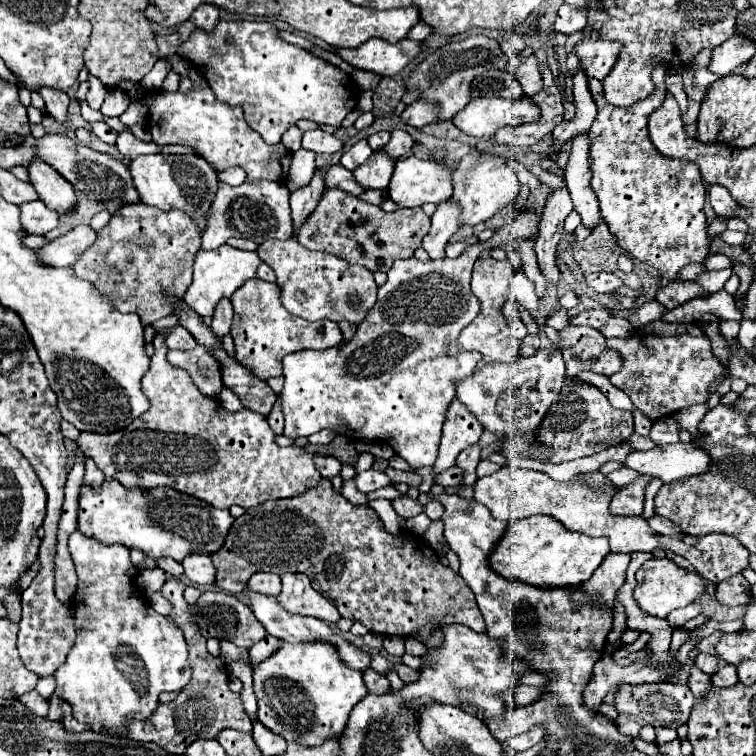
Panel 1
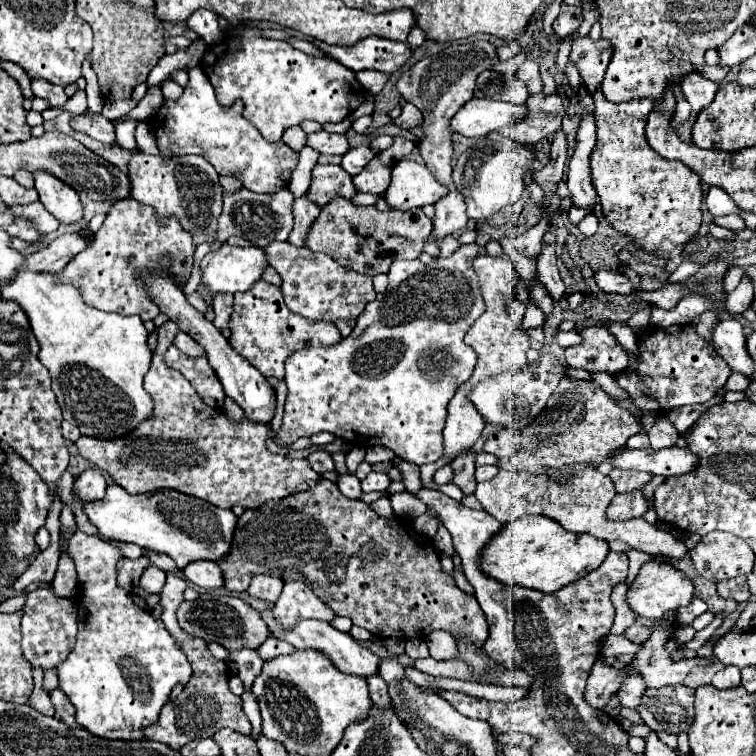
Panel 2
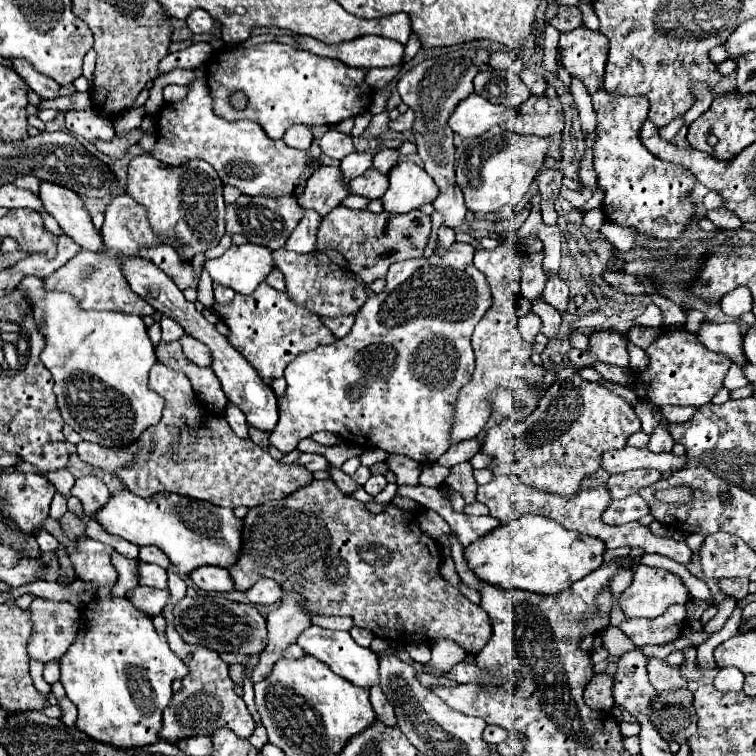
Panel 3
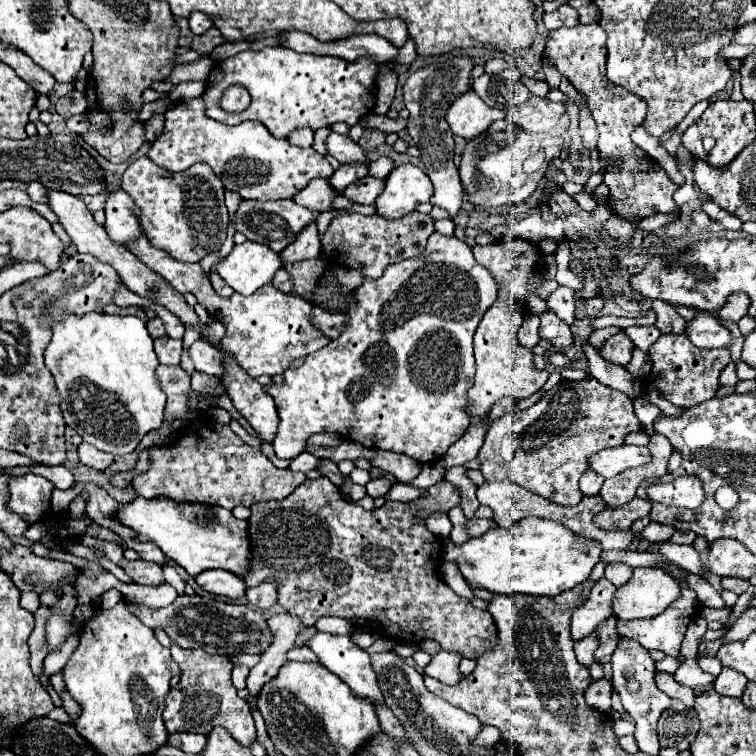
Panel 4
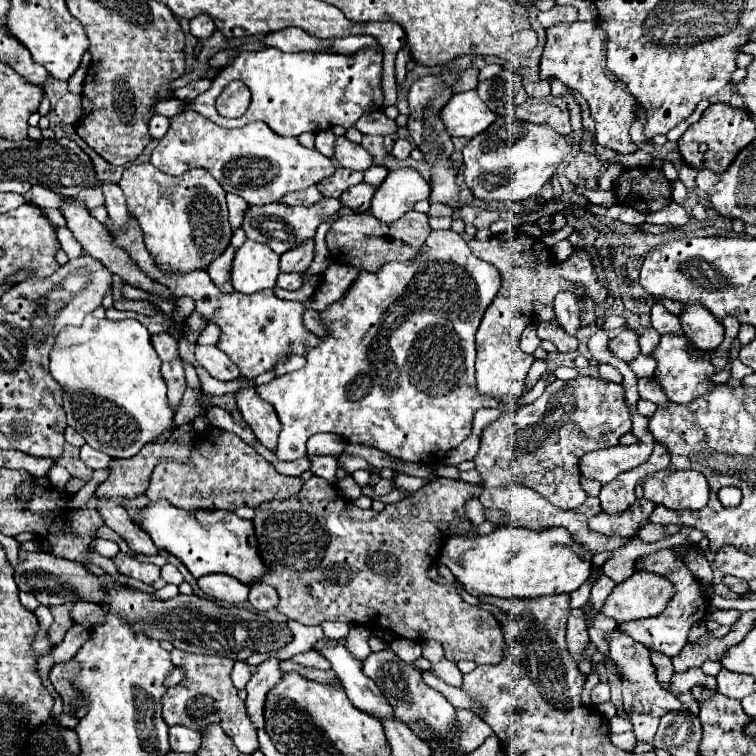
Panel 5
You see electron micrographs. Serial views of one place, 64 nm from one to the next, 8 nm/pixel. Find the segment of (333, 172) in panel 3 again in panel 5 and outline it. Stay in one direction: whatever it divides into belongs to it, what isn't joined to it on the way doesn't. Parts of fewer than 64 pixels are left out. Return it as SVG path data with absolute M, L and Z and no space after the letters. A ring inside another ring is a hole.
M316 184L310 186L310 188L306 188L306 190L302 190L302 192L292 192L292 194L288 194L288 196L282 198L282 202L290 204L290 206L296 206L296 204L312 206L312 204L316 204L320 200L324 200L324 196L322 196L322 192L318 192Z

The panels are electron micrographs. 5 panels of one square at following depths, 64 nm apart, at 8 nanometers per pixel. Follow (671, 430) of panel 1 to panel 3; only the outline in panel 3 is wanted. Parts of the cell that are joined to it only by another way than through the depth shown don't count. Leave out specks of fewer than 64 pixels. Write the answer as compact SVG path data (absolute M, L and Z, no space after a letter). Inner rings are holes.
M664 422L658 424L658 426L654 428L654 432L650 434L650 444L648 444L648 448L650 448L652 452L670 452L672 446L674 446L674 442L672 442L672 436L668 436L668 428L664 428Z

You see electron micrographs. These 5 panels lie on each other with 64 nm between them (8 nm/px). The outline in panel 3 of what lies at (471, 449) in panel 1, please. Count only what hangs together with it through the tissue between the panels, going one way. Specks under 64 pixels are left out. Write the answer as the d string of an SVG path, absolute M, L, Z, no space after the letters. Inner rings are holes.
M460 462L450 468L450 476L444 482L448 488L458 490L464 496L466 504L476 500L476 480L474 480L472 472L474 472L474 468L470 462Z

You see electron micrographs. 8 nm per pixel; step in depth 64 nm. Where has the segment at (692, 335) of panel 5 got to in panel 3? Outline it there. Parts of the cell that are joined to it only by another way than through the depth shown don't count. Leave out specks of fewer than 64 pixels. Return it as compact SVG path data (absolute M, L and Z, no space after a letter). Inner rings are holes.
M704 322L700 326L700 330L698 330L698 340L708 350L712 350L716 354L722 354L722 356L728 356L736 366L740 366L740 368L748 366L748 360L744 360L744 348L740 348L740 344L742 344L742 332L740 332L740 326L736 322L728 322L728 324L712 324L712 322L708 324L708 322Z

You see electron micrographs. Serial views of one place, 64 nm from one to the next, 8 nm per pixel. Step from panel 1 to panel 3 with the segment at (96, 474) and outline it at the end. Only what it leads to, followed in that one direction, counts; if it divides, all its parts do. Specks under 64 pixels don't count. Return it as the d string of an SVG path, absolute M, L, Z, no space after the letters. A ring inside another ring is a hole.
M86 474L86 476L78 478L76 484L72 486L70 494L76 496L84 504L84 512L88 516L92 516L92 512L102 508L108 502L108 496L110 496L106 484L94 474Z

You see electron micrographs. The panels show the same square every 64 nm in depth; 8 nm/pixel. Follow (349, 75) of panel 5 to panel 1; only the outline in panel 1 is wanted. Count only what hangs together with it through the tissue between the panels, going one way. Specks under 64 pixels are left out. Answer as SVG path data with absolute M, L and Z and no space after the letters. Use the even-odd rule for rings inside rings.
M218 20L216 28L212 28L212 32L200 32L200 28L196 28L196 30L190 34L190 38L178 46L176 52L178 52L182 58L186 58L186 60L192 64L192 68L198 70L200 76L204 76L204 80L208 82L208 86L212 88L212 92L216 94L216 98L218 98L220 102L230 104L230 106L240 106L240 108L244 110L246 122L264 138L266 144L280 144L282 134L284 134L296 120L302 120L302 118L308 118L308 120L312 120L312 122L316 122L316 124L330 124L330 126L336 126L336 128L338 128L338 126L342 124L342 120L346 118L346 114L350 112L350 104L356 100L356 88L354 88L352 78L350 78L348 74L344 74L340 68L336 68L336 66L324 62L324 60L318 58L316 54L312 54L312 52L308 52L308 50L304 50L304 48L300 48L300 46L296 46L296 44L288 44L288 42L280 36L280 30L278 30L274 24L270 24L270 22L256 22L256 20Z

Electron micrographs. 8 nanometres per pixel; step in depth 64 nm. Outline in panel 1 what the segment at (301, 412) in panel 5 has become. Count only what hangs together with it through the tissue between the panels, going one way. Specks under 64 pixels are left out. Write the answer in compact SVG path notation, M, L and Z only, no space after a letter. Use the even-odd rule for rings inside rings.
M472 244L460 258L442 260L396 260L388 270L388 280L378 288L378 300L358 326L350 342L340 342L328 350L302 350L288 354L284 364L284 390L278 394L284 414L284 436L298 438L332 428L352 440L384 440L414 470L432 466L438 454L442 424L450 402L454 400L454 380L472 374L482 360L480 352L456 350L456 338L476 314L480 304L470 290L474 260L482 254L484 244Z

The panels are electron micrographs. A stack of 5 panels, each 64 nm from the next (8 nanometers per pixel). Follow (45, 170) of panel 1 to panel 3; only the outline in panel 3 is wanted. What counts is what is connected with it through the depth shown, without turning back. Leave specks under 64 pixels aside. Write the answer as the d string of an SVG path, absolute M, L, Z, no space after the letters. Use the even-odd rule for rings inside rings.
M48 180L40 182L40 200L44 208L56 218L64 234L68 234L76 244L80 244L84 250L100 250L102 240L100 232L92 226L92 220L84 208L82 198L60 186L52 184Z

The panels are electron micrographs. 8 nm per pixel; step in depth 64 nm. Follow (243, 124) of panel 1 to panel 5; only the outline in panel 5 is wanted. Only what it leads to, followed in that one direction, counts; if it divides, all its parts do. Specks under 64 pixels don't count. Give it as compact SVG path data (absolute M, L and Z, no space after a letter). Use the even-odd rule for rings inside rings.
M182 110L170 118L170 128L154 148L150 162L166 174L182 174L188 168L206 168L226 192L242 196L248 204L280 202L288 192L306 190L334 174L330 158L314 148L304 148L296 138L274 134L264 122L250 122L242 128L226 130L196 110Z

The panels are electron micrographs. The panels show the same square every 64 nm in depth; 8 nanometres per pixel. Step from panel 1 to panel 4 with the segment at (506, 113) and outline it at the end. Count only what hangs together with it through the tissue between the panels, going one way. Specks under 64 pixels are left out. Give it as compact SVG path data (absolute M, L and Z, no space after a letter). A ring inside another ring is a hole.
M474 90L458 96L446 114L452 132L462 138L476 138L478 134L486 132L492 122L502 118L506 118L506 112L490 108L480 96L476 96Z

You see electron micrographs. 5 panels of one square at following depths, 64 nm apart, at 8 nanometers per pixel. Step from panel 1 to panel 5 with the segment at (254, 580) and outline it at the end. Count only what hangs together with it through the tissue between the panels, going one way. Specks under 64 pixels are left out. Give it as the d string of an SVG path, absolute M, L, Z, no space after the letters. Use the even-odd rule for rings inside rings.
M260 582L260 584L252 584L250 586L250 594L248 594L248 602L258 610L258 612L266 612L270 608L274 608L278 604L278 594L272 586Z

